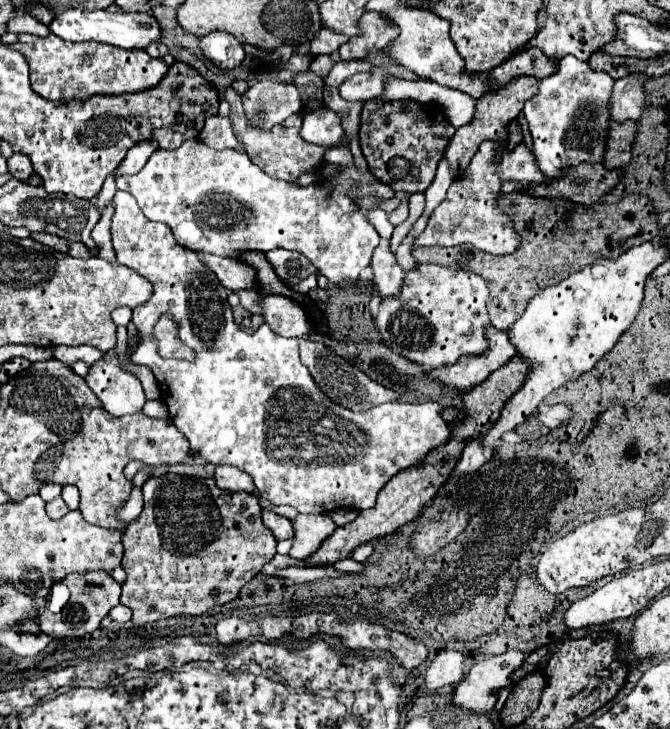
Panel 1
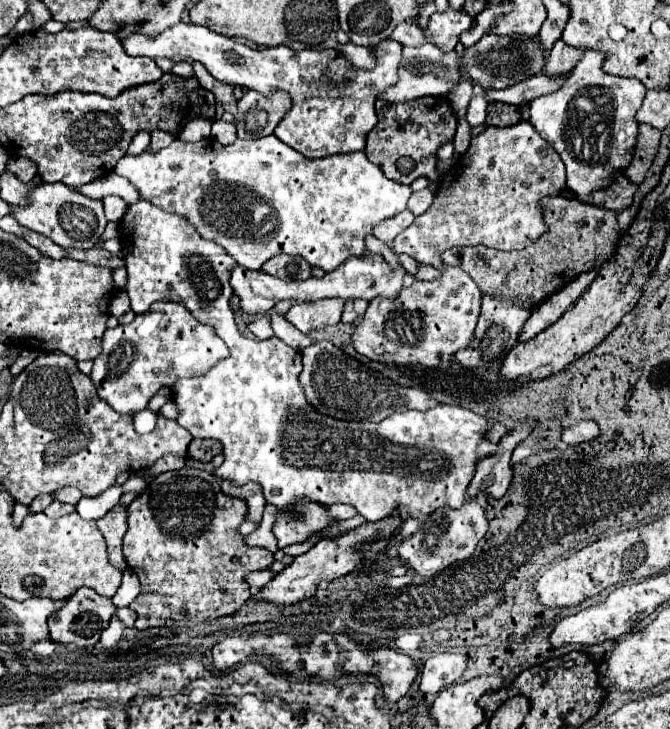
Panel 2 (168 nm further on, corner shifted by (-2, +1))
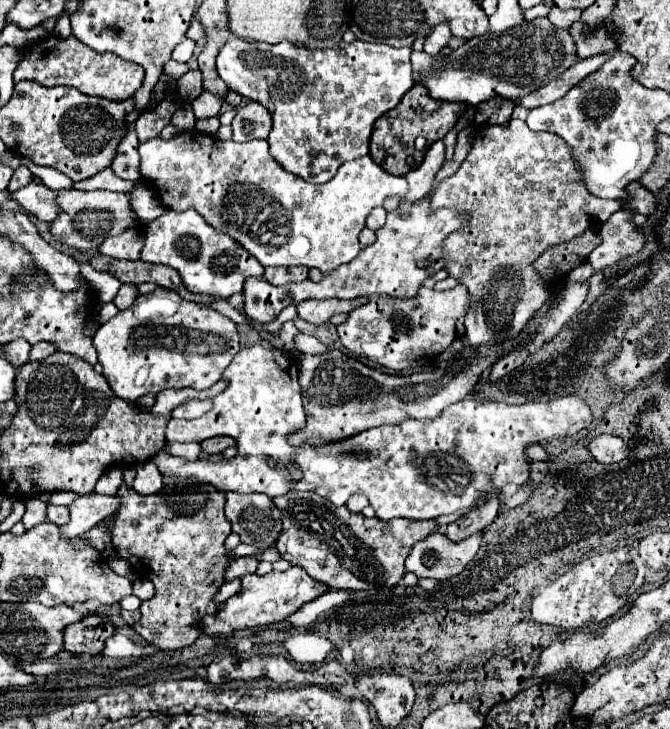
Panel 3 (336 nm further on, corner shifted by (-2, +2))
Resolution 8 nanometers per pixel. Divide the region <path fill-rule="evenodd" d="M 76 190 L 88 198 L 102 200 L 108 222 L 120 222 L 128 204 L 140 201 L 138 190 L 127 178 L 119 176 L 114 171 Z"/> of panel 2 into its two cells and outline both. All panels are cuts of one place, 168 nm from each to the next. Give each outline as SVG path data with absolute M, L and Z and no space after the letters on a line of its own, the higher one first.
M114 171L94 182L80 186L76 190L95 200L102 200L102 198L113 195L120 196L127 205L140 201L138 190L132 186L127 178L119 176Z
M109 195L102 198L102 203L104 206L105 217L108 222L120 222L128 207L120 196Z

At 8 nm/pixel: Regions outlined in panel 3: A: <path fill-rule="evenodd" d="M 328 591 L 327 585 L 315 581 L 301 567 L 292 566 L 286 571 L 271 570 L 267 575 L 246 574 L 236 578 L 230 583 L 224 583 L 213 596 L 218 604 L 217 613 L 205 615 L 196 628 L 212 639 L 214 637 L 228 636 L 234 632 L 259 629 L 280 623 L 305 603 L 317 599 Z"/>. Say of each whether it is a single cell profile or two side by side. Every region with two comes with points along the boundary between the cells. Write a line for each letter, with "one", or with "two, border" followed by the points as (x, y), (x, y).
A: two, border (240, 578), (239, 583), (241, 585), (239, 589), (218, 604)

